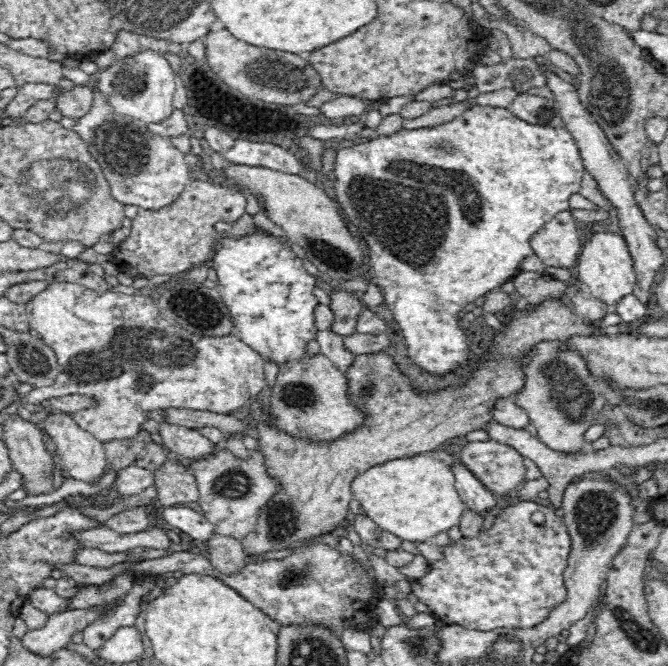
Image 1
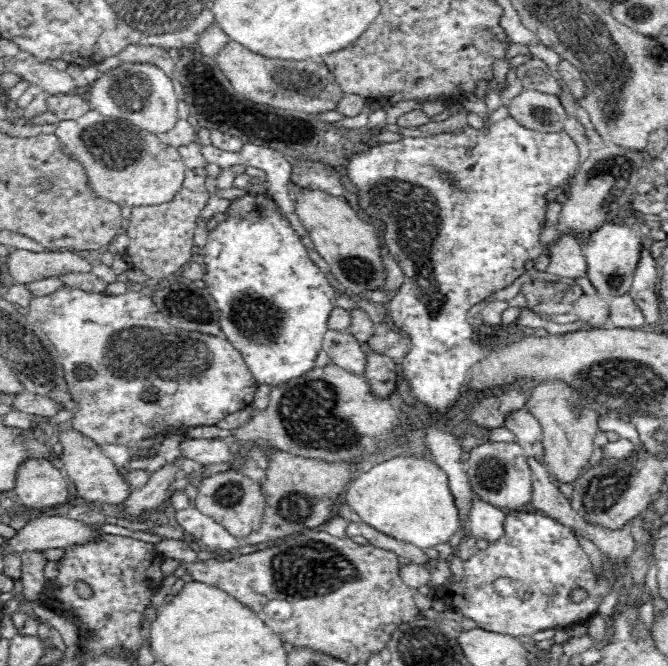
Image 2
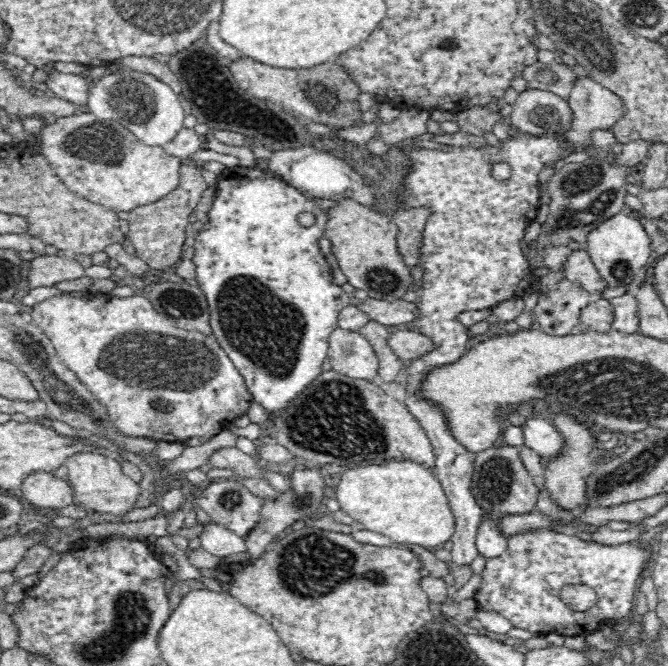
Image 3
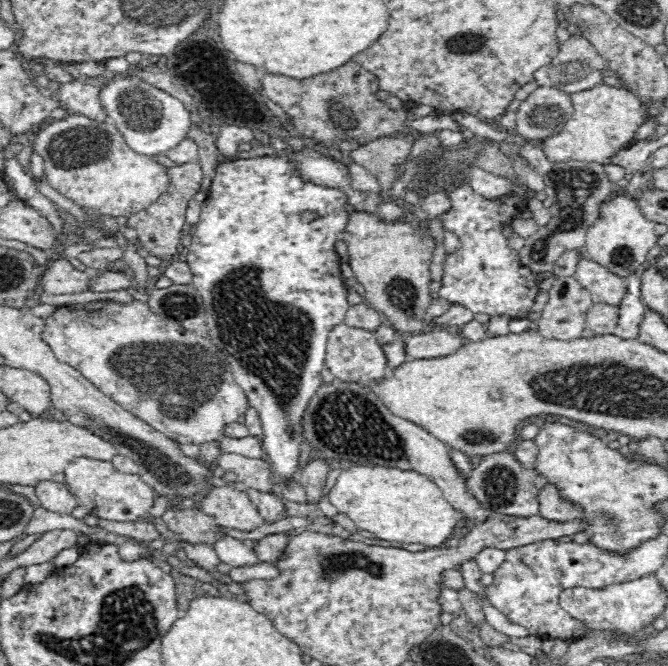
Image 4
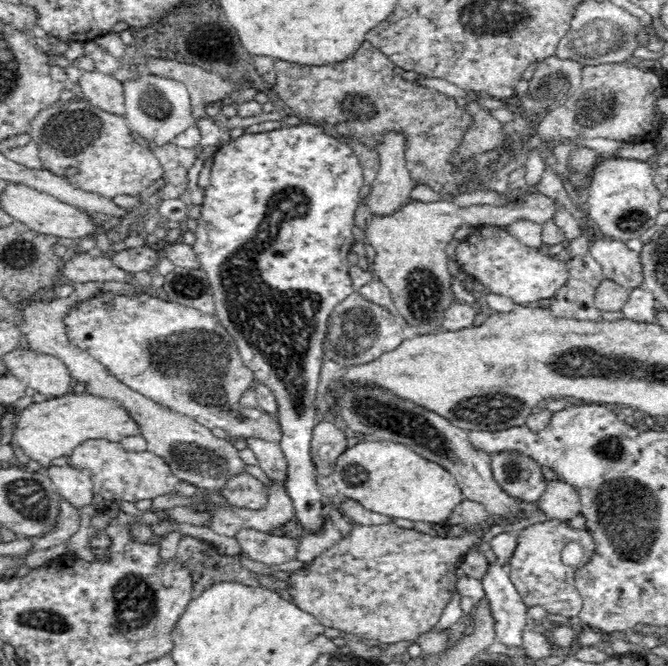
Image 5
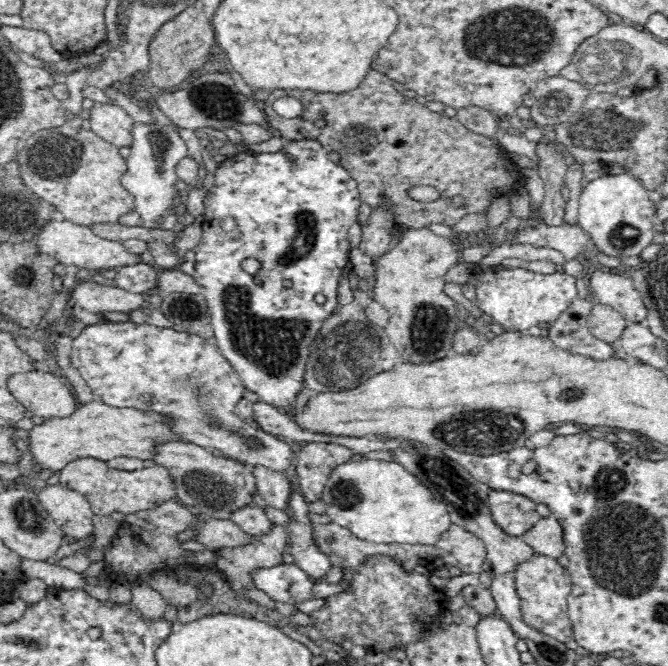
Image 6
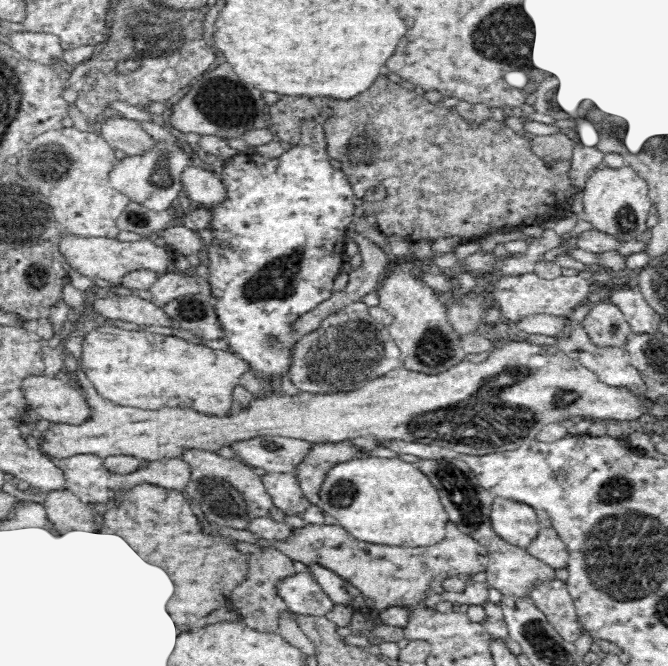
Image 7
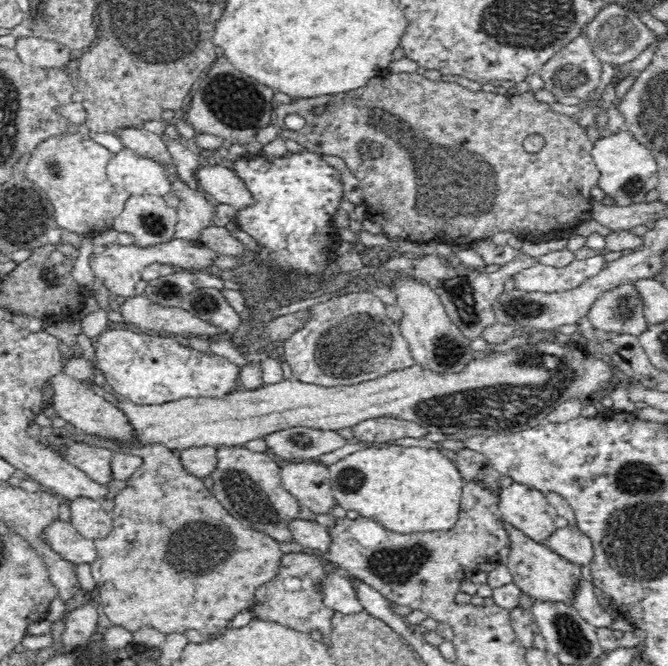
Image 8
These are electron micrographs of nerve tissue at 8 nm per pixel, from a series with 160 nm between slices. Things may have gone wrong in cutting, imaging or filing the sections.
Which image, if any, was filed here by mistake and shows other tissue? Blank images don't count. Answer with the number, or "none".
none

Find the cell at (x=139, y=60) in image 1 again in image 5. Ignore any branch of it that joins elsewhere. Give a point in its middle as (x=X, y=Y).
(x=158, y=108)

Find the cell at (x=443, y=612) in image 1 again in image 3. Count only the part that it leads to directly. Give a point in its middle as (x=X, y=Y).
(x=524, y=584)

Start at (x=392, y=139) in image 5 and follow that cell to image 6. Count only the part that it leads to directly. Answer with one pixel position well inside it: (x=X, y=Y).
(x=375, y=242)

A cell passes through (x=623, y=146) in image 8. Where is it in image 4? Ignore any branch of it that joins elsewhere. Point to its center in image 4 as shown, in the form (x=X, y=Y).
(x=621, y=238)

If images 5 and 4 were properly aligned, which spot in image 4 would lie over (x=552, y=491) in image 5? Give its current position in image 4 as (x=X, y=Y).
(x=543, y=516)

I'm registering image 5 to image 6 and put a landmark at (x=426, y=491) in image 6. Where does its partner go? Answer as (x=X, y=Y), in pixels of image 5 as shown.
(x=435, y=467)

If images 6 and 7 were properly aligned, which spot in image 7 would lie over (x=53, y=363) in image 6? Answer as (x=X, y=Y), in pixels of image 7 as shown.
(x=53, y=363)

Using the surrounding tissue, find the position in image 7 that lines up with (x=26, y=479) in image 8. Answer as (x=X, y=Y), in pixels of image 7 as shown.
(x=13, y=479)

